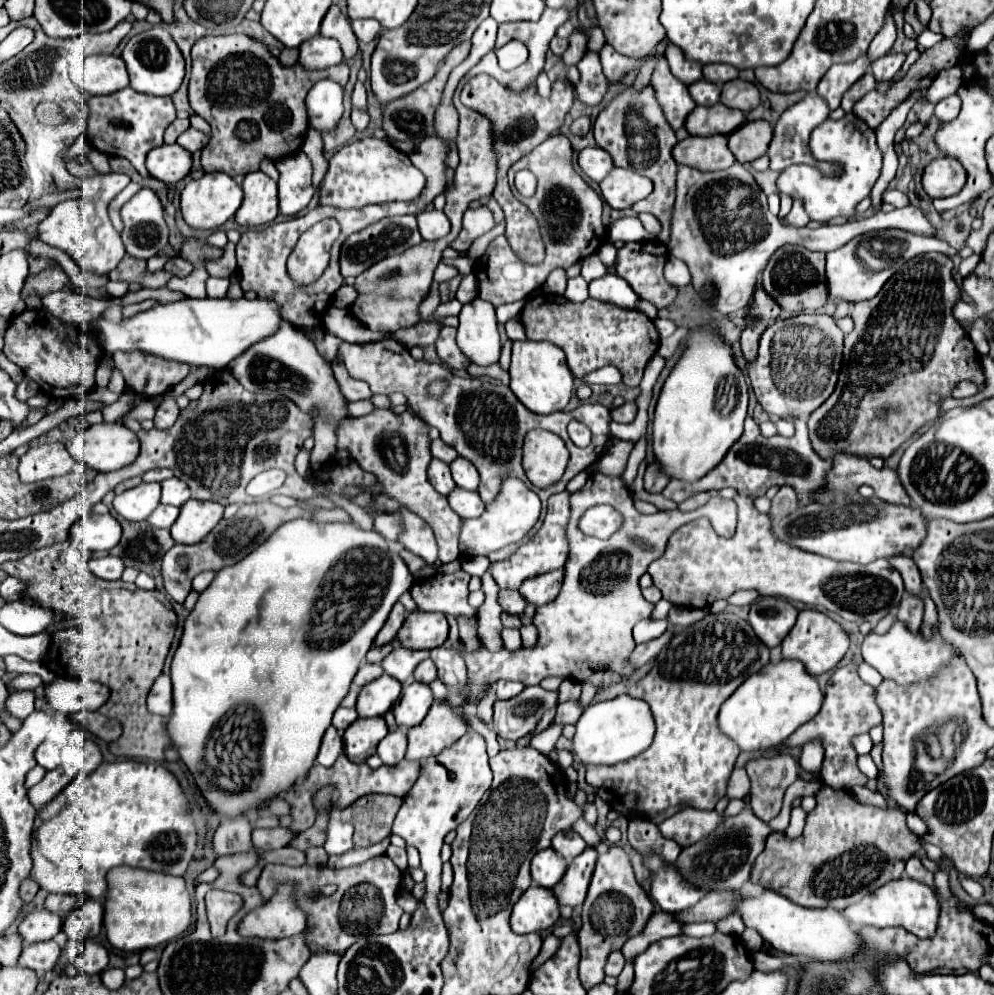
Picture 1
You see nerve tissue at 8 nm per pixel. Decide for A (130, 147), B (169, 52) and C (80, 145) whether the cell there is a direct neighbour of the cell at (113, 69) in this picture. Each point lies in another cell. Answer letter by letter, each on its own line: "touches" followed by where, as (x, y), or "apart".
A: touches (110, 93)
B: touches (126, 69)
C: apart

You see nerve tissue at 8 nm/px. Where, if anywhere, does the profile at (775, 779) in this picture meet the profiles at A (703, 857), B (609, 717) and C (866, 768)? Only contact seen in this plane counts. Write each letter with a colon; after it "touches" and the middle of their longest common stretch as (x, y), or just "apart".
A: touches (757, 815)
B: apart
C: apart

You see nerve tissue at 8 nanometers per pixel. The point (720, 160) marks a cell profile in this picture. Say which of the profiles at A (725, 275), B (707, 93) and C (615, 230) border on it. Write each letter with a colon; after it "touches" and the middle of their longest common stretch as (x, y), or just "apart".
A: touches (707, 171)
B: apart
C: apart

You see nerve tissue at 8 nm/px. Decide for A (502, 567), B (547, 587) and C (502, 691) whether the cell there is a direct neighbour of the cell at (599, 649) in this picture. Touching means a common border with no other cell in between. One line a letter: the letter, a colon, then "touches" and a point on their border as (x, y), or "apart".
A: touches (565, 530)
B: touches (558, 593)
C: touches (511, 680)

